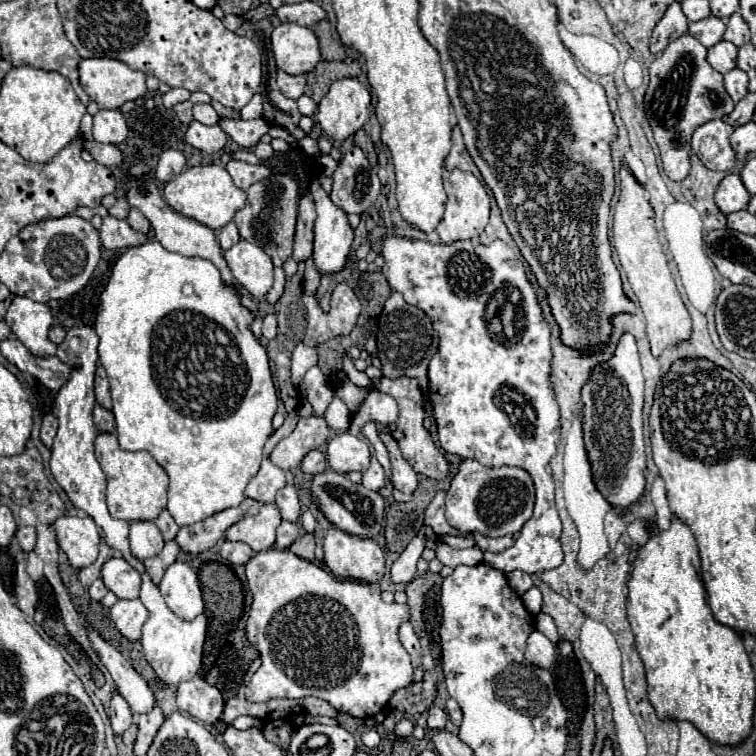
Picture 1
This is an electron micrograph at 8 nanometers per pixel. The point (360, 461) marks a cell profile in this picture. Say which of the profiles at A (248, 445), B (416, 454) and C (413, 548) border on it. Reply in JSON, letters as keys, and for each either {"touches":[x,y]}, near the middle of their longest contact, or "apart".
{"A":"apart","B":"apart","C":"apart"}

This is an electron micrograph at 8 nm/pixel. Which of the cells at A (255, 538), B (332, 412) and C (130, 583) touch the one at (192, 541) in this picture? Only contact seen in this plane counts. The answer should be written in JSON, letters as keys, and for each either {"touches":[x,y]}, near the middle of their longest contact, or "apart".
{"A":{"touches":[242,518]},"B":"apart","C":"apart"}

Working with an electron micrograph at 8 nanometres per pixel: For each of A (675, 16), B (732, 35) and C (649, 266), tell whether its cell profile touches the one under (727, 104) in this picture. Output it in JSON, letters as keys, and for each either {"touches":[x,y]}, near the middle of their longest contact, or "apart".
{"A":{"touches":[669,43]},"B":"apart","C":"apart"}

